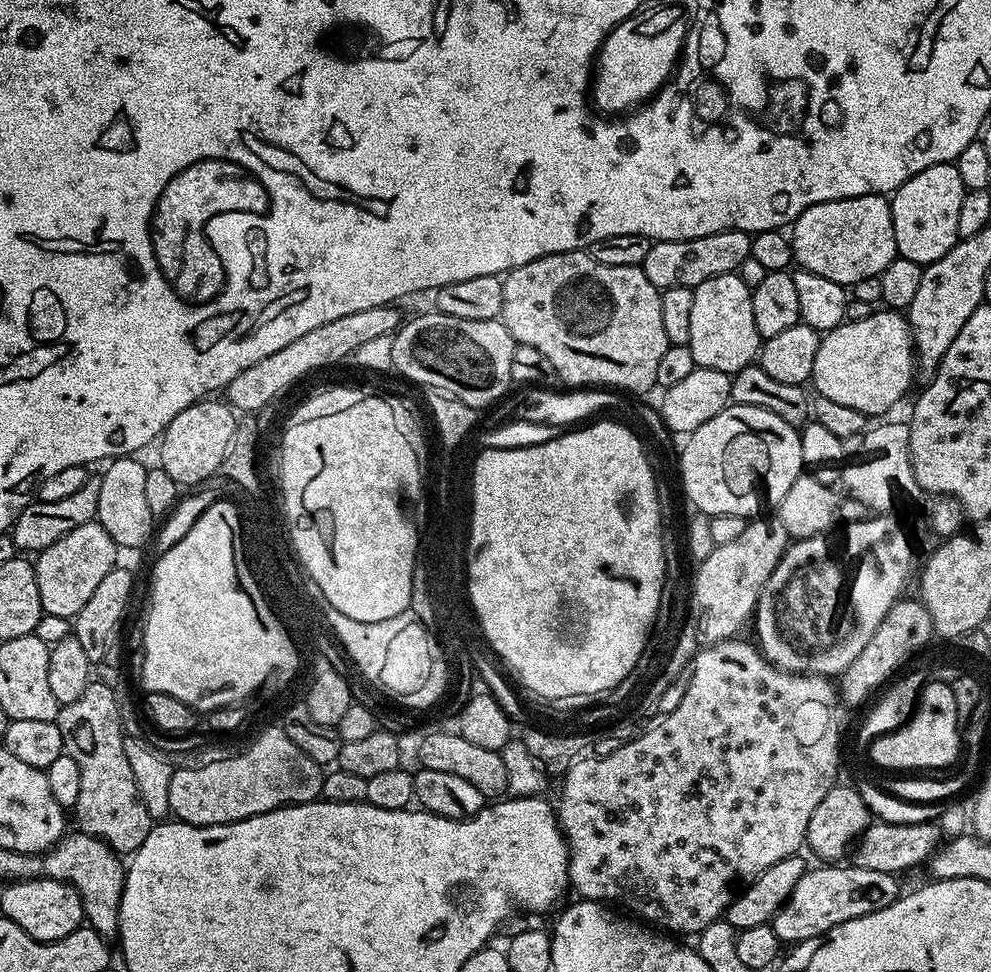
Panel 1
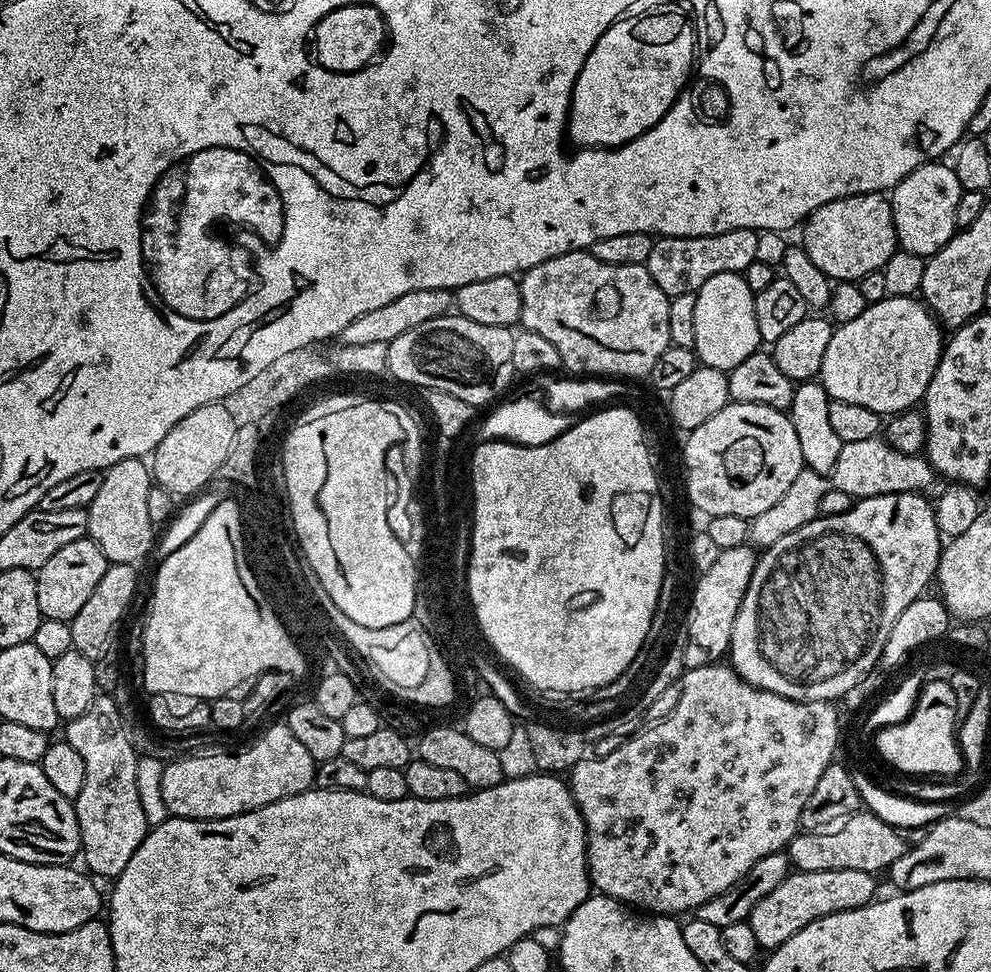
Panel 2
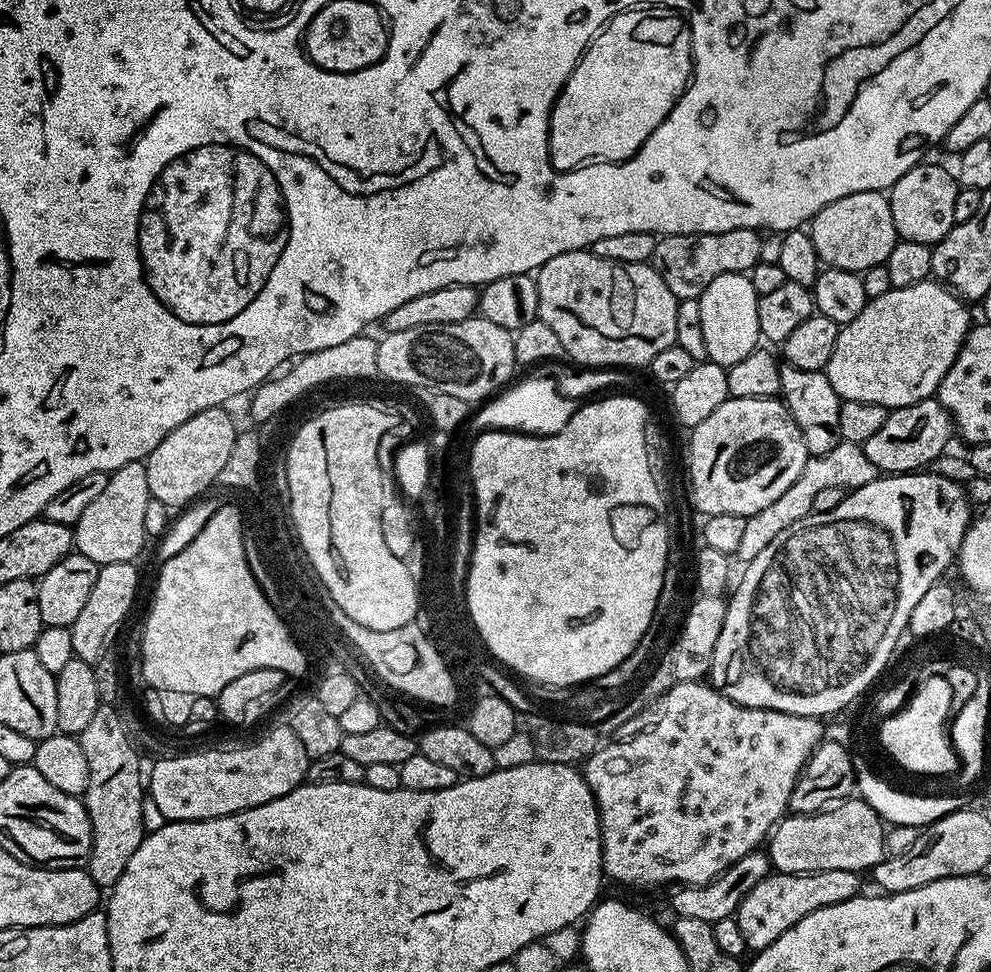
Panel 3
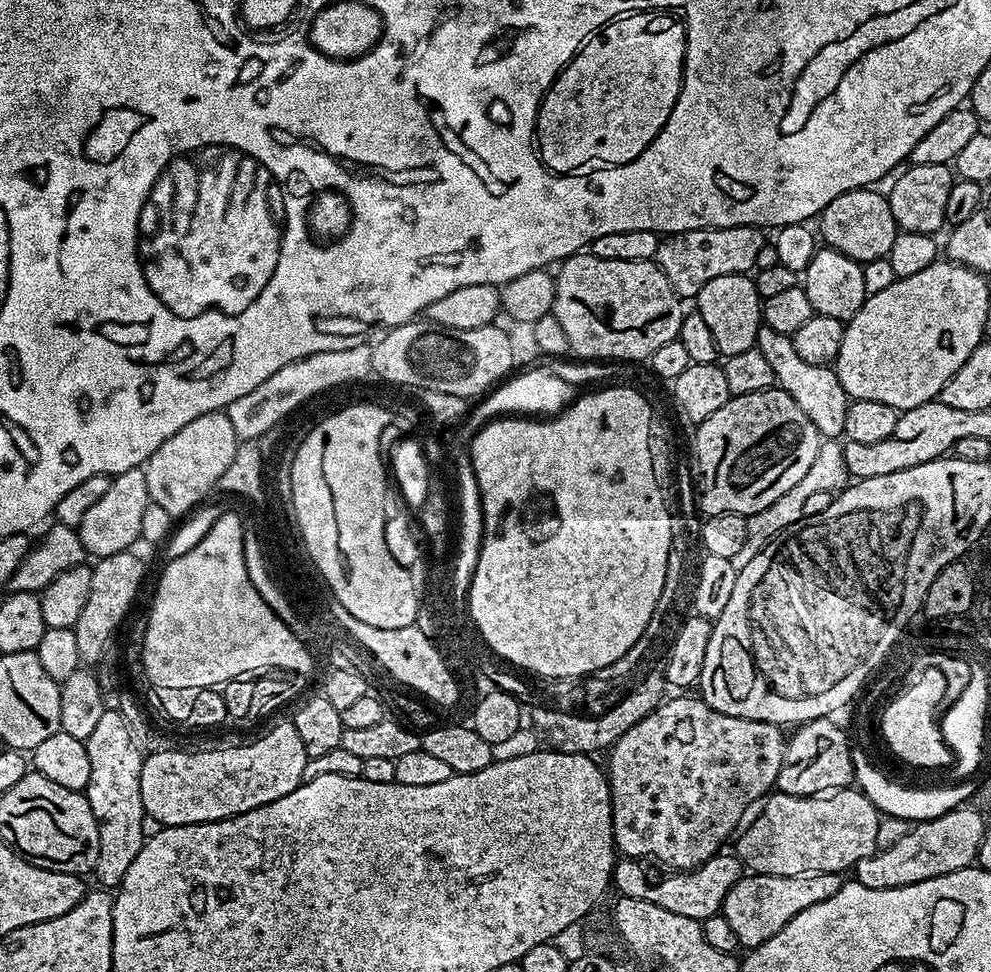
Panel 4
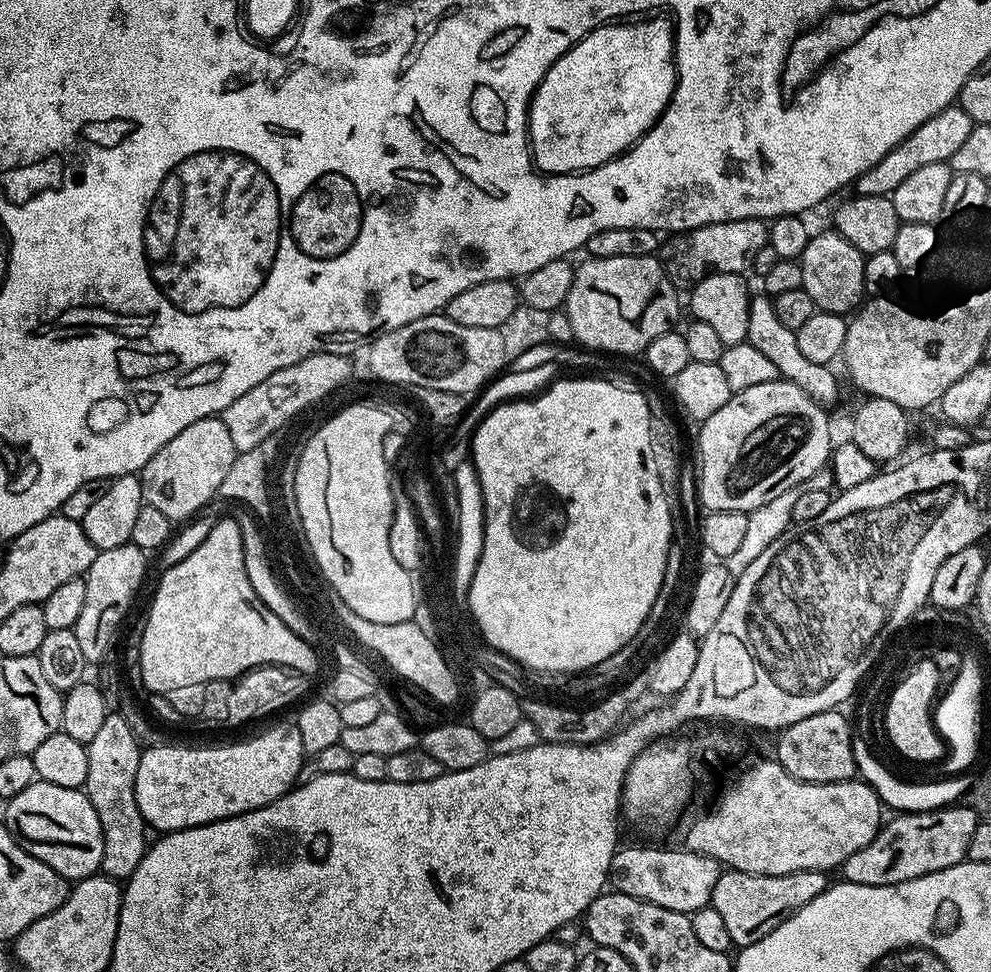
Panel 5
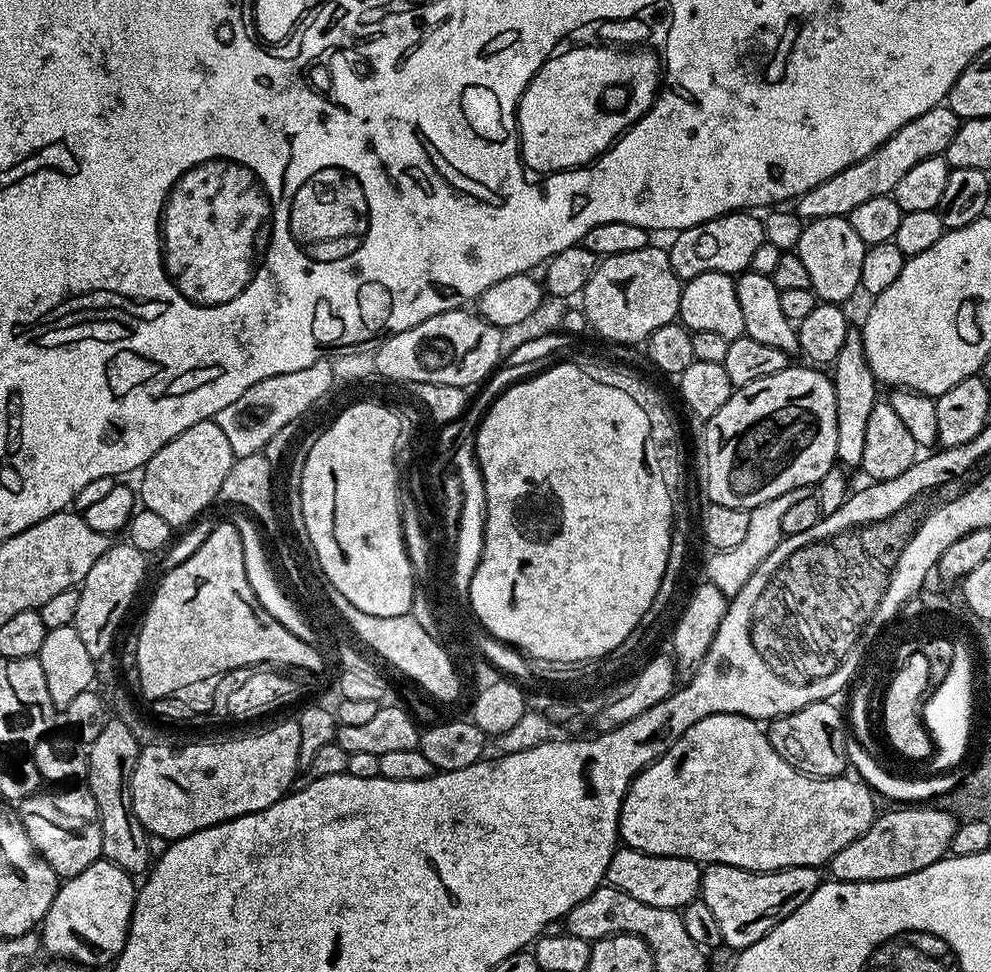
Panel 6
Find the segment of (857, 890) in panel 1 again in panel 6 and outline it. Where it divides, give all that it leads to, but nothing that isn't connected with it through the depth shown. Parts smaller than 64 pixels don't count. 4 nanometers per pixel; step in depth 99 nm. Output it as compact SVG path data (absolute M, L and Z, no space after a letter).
M709 864L700 873L699 899L710 906L727 947L743 950L758 942L778 922L785 920L822 882L815 868L779 868L776 872L751 872L725 864Z

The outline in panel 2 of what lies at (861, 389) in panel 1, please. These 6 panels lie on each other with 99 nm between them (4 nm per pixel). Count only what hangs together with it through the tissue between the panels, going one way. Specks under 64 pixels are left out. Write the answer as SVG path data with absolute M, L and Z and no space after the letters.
M885 296L884 299L867 305L858 318L841 323L833 331L830 338L830 346L826 346L826 355L822 358L822 366L818 377L819 383L824 385L831 399L841 400L842 402L854 402L857 406L866 406L866 410L879 412L881 417L884 418L891 418L899 413L915 409L923 401L926 390L930 386L930 378L934 378L936 367L940 361L942 351L942 336L940 340L940 332L942 333L942 328L936 317L928 311L927 307L916 296Z

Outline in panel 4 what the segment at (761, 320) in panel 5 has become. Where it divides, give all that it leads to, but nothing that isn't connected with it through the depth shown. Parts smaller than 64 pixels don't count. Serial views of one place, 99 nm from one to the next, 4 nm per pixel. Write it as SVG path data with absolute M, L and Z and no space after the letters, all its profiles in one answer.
M763 326L756 335L755 347L770 362L778 387L790 394L790 398L794 398L798 406L802 406L802 414L806 414L806 418L814 422L821 438L843 437L850 397L846 390L842 390L842 382L838 382L835 367L827 364L810 366L810 362L804 361L798 350L794 350L794 342L790 336L778 334L778 330L770 330Z

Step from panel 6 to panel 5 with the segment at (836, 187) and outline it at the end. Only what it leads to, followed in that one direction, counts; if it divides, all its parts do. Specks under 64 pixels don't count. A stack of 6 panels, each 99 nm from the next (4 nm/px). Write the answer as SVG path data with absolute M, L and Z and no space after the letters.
M951 104L939 111L933 118L928 118L914 133L890 150L882 161L871 168L866 175L860 175L854 185L857 195L890 196L898 184L909 174L914 174L919 167L935 162L947 163L961 145L968 139L975 124L968 114L958 104Z

